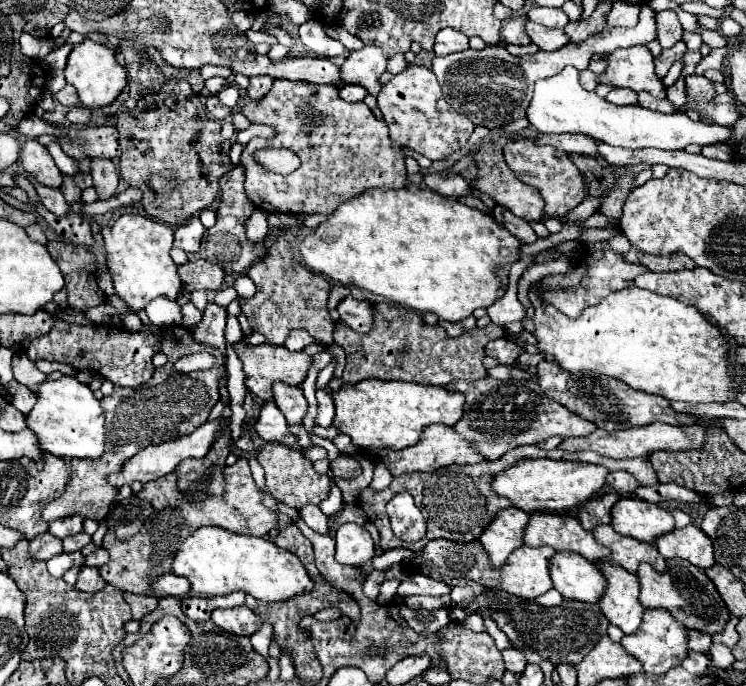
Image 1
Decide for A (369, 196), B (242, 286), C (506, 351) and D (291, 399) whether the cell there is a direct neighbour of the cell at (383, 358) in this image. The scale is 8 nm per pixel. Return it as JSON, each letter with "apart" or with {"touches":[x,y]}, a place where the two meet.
{"A":{"touches":[401,305]},"B":"apart","C":{"touches":[490,341]},"D":"apart"}

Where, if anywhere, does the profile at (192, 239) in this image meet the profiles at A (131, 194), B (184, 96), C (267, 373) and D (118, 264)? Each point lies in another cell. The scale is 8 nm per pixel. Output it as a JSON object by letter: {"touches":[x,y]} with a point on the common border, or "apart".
{"A":"apart","B":{"touches":[187,221]},"C":"apart","D":{"touches":[173,237]}}

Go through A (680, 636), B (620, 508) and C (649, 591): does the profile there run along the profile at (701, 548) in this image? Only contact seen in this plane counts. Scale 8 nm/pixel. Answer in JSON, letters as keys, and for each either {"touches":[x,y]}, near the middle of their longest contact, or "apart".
{"A":"apart","B":{"touches":[663,535]},"C":{"touches":[687,561]}}

